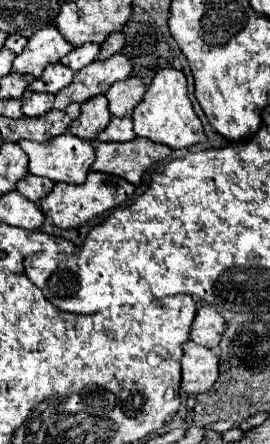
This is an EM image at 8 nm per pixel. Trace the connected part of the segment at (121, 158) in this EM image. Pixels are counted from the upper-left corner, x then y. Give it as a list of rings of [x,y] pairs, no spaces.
[[[135,138],[129,142],[101,142],[95,150],[97,158],[91,170],[115,174],[139,186],[143,174],[153,164],[165,160],[171,152],[171,148],[165,148],[163,144],[153,144],[145,138]]]

